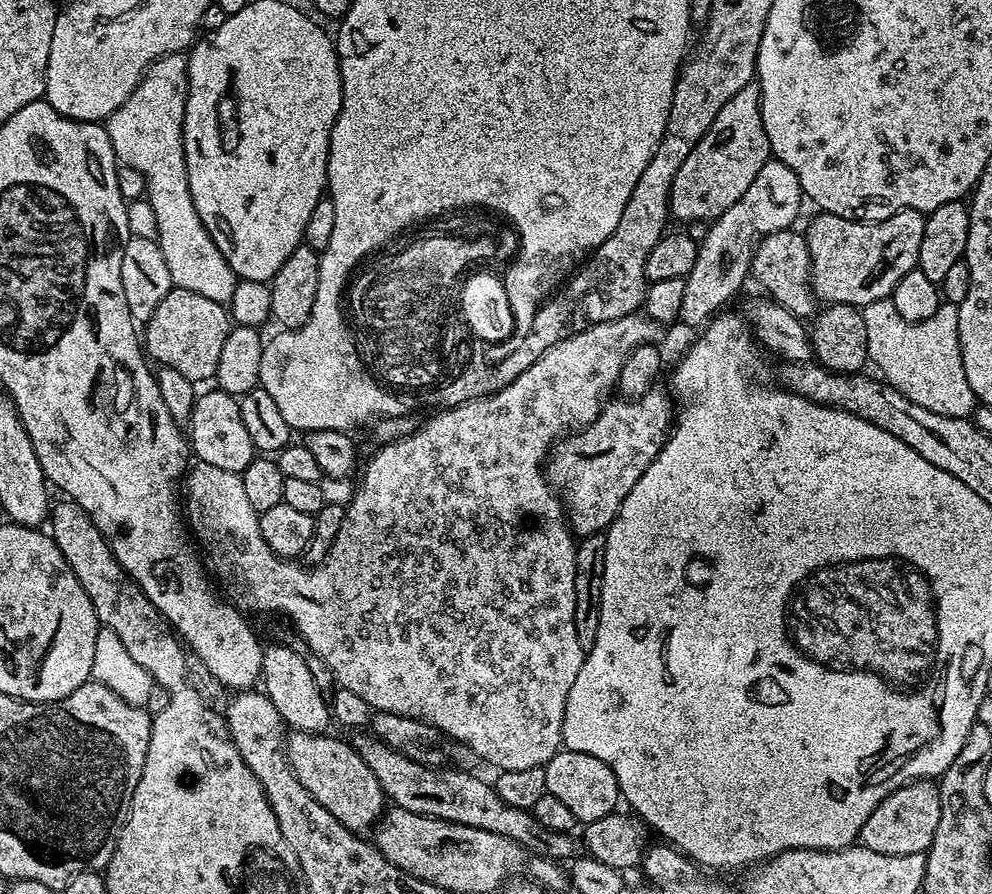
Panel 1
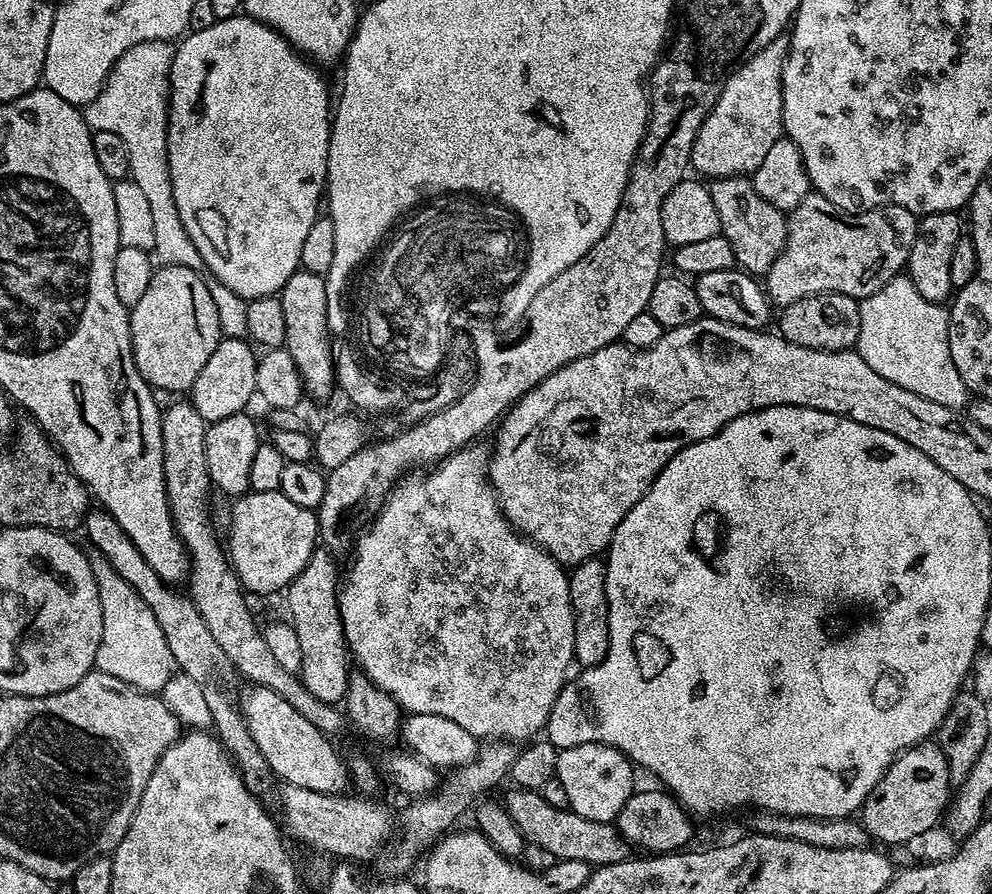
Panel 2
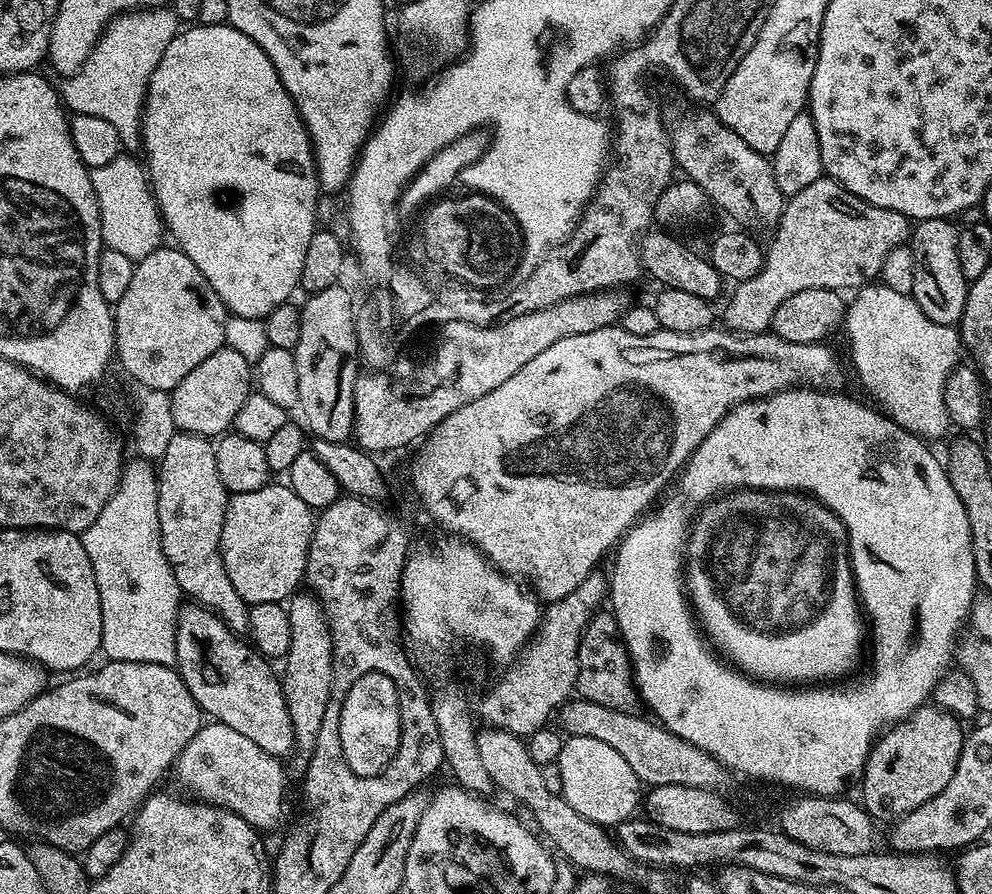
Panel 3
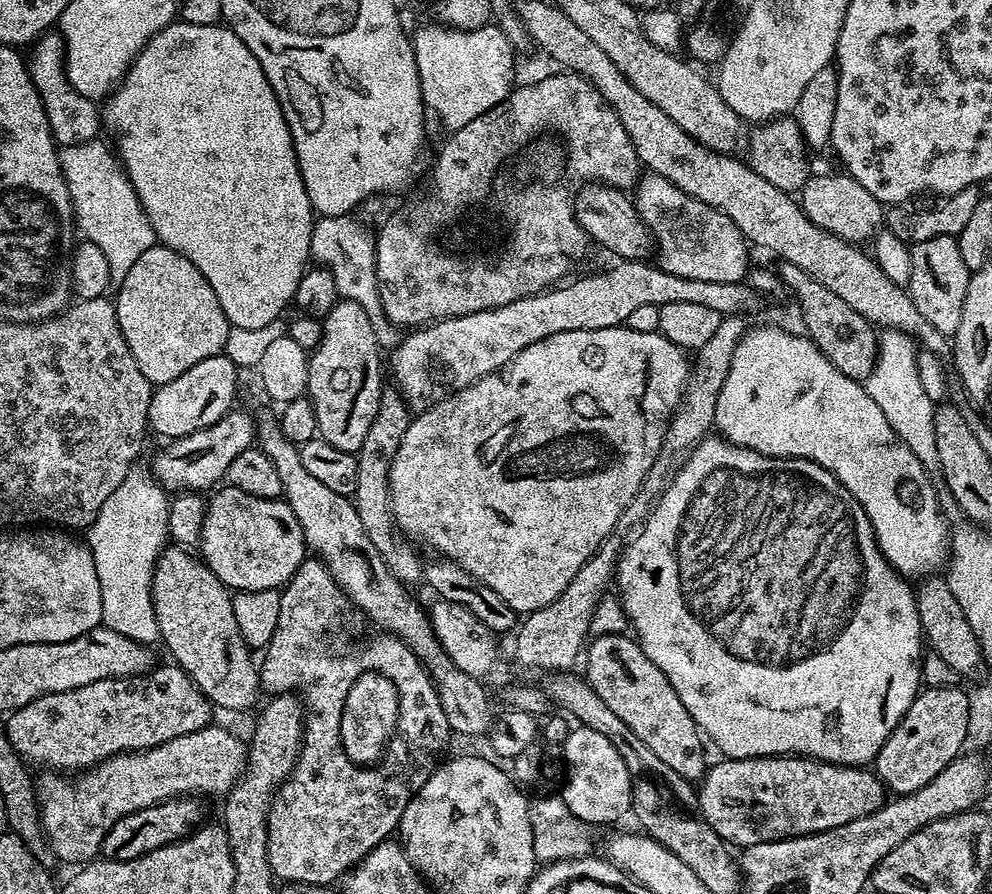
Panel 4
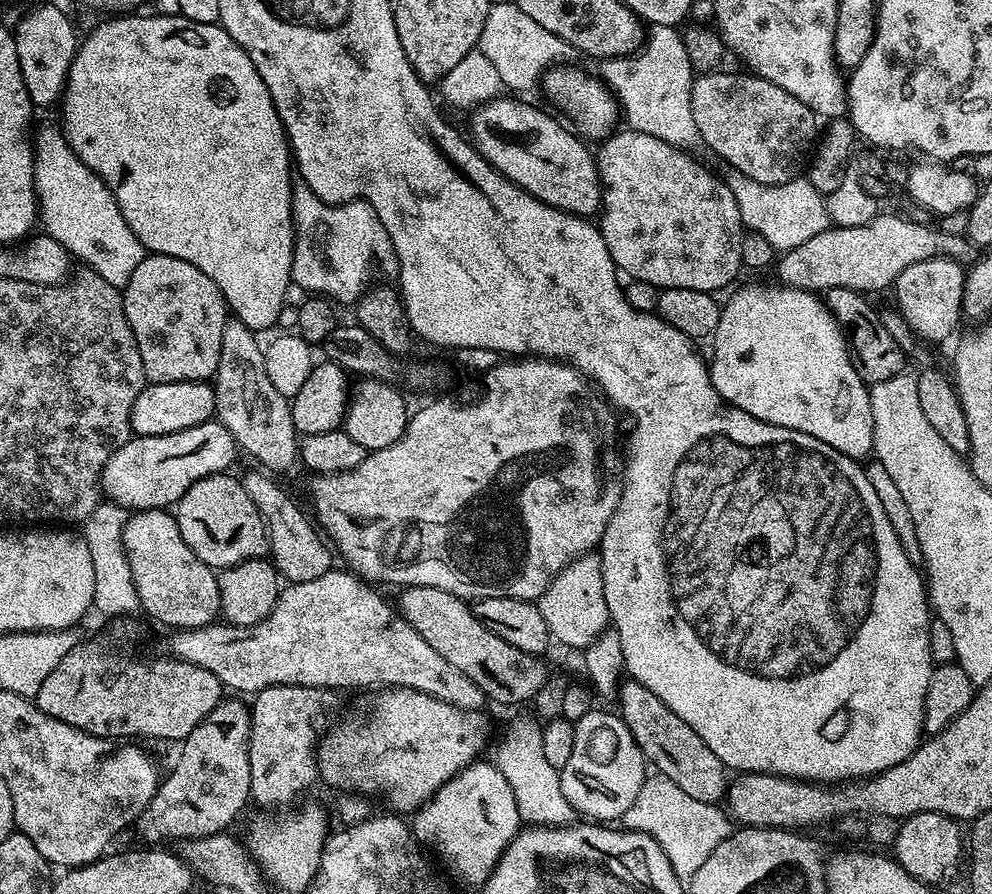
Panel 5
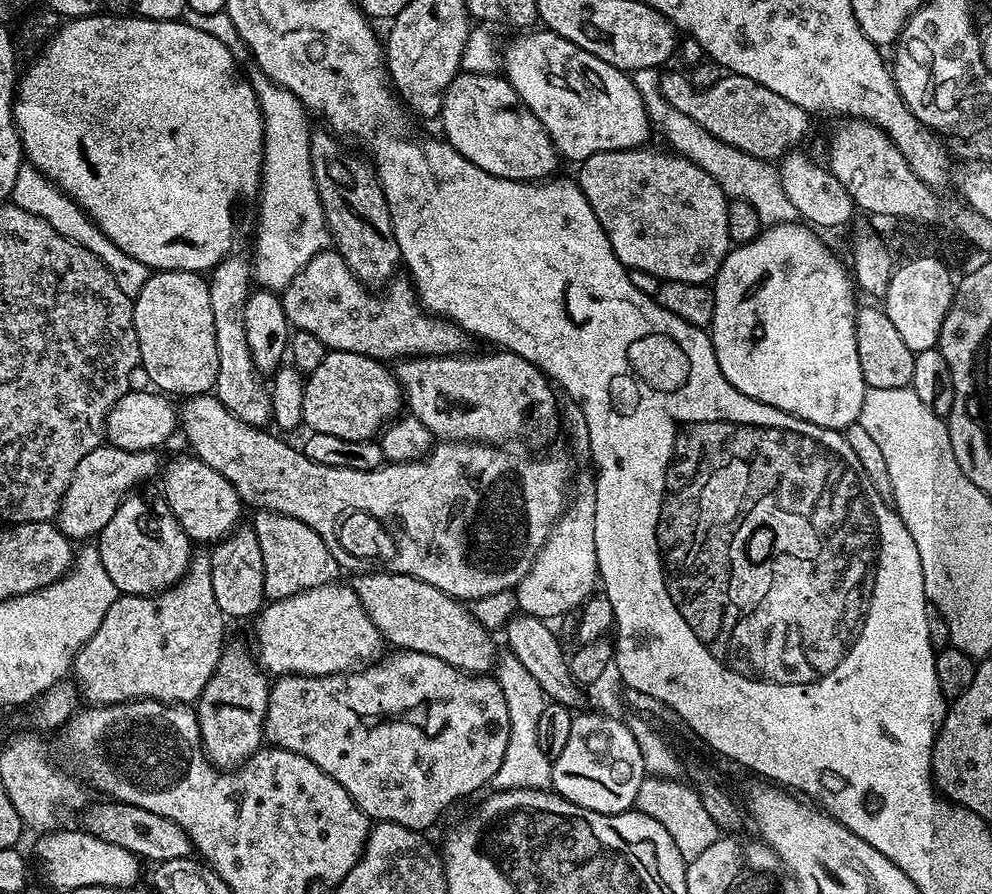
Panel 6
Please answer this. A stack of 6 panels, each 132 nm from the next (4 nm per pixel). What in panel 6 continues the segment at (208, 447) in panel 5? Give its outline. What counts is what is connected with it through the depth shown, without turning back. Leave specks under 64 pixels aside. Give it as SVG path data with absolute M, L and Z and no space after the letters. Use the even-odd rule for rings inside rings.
M101 446L94 449L82 462L78 462L78 470L56 513L55 523L60 533L73 542L88 542L91 538L99 537L100 531L112 521L124 499L137 491L136 488L143 480L159 473L159 455L156 452L126 452L121 448Z

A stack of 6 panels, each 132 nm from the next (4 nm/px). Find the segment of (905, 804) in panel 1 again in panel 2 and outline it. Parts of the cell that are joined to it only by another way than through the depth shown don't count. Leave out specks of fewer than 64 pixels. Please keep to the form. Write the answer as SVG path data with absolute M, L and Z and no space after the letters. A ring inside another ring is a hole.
M925 742L916 744L897 756L896 761L890 765L886 774L878 782L878 786L874 786L874 790L870 790L870 794L858 816L864 825L864 831L873 841L881 840L884 844L908 844L911 840L926 835L939 820L941 823L949 803L950 781L948 779L946 754L942 754L939 743Z

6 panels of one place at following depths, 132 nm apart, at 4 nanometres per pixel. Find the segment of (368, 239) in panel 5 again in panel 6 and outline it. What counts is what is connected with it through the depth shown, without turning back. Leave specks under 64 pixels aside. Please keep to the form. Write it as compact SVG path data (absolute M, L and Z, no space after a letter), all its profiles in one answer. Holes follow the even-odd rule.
M256 74L251 77L252 86L256 90L256 97L260 102L260 109L264 114L264 166L262 169L262 193L259 195L260 208L264 211L264 229L260 232L260 268L258 264L258 280L260 280L265 289L269 292L277 294L283 293L284 289L290 286L292 280L297 279L300 273L309 262L318 255L318 253L325 251L330 244L330 233L328 231L328 222L326 220L326 214L324 213L324 206L320 201L320 195L318 194L318 186L316 185L315 170L312 168L312 145L314 143L314 137L312 132L308 129L308 119L310 119L310 113L305 108L303 102L299 100L290 90L286 90L282 86L278 86L273 80L269 80L264 74Z

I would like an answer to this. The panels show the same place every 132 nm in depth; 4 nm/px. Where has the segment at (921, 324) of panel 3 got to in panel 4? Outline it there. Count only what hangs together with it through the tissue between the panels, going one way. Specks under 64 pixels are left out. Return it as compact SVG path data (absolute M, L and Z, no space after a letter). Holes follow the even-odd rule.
M897 329L881 331L878 336L880 352L876 356L876 365L868 375L866 387L870 398L878 402L882 414L886 414L886 422L910 446L912 453L925 466L936 464L936 447L934 446L934 403L922 390L921 379L918 378L916 356L918 344L916 340Z

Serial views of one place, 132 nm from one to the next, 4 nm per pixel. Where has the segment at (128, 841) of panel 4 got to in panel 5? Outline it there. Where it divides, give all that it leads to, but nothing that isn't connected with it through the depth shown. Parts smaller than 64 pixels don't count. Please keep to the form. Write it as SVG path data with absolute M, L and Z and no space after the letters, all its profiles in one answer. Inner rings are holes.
M229 698L221 699L218 706L214 706L214 710L210 710L210 714L202 722L198 722L198 726L194 726L194 730L185 740L182 741L184 748L180 752L180 757L176 760L176 765L172 768L172 776L165 775L160 781L159 788L156 789L154 798L146 806L146 810L137 819L134 825L134 832L137 832L142 839L145 840L145 845L160 846L163 840L176 840L175 842L183 842L185 840L197 840L198 838L206 838L210 834L218 834L219 832L231 829L231 824L235 822L236 815L244 808L244 803L249 803L252 795L252 783L250 782L250 754L248 753L248 743L251 740L252 734L252 713L247 703L243 704L243 699L232 698L236 700L228 700Z

